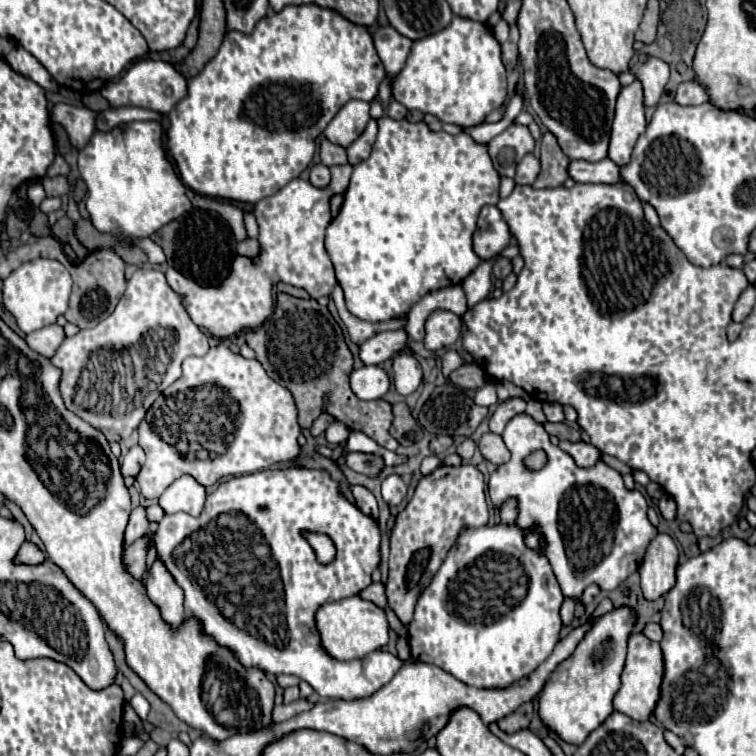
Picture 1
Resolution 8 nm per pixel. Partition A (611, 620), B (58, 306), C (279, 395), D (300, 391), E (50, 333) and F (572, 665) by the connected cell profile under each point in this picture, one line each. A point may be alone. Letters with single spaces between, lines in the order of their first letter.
A F
B
C
D
E

